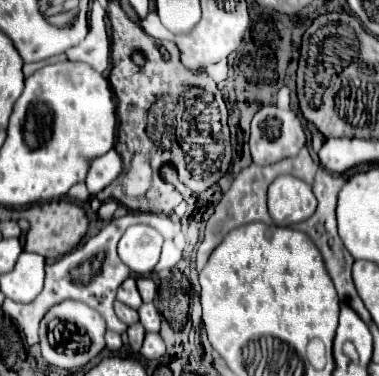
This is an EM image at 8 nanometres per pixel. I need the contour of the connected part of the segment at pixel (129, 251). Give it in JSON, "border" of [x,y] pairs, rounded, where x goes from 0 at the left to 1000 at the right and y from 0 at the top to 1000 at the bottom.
{"border":[[[396,598],[343,601],[311,646],[317,689],[364,731],[396,731],[422,689],[427,625]]]}

